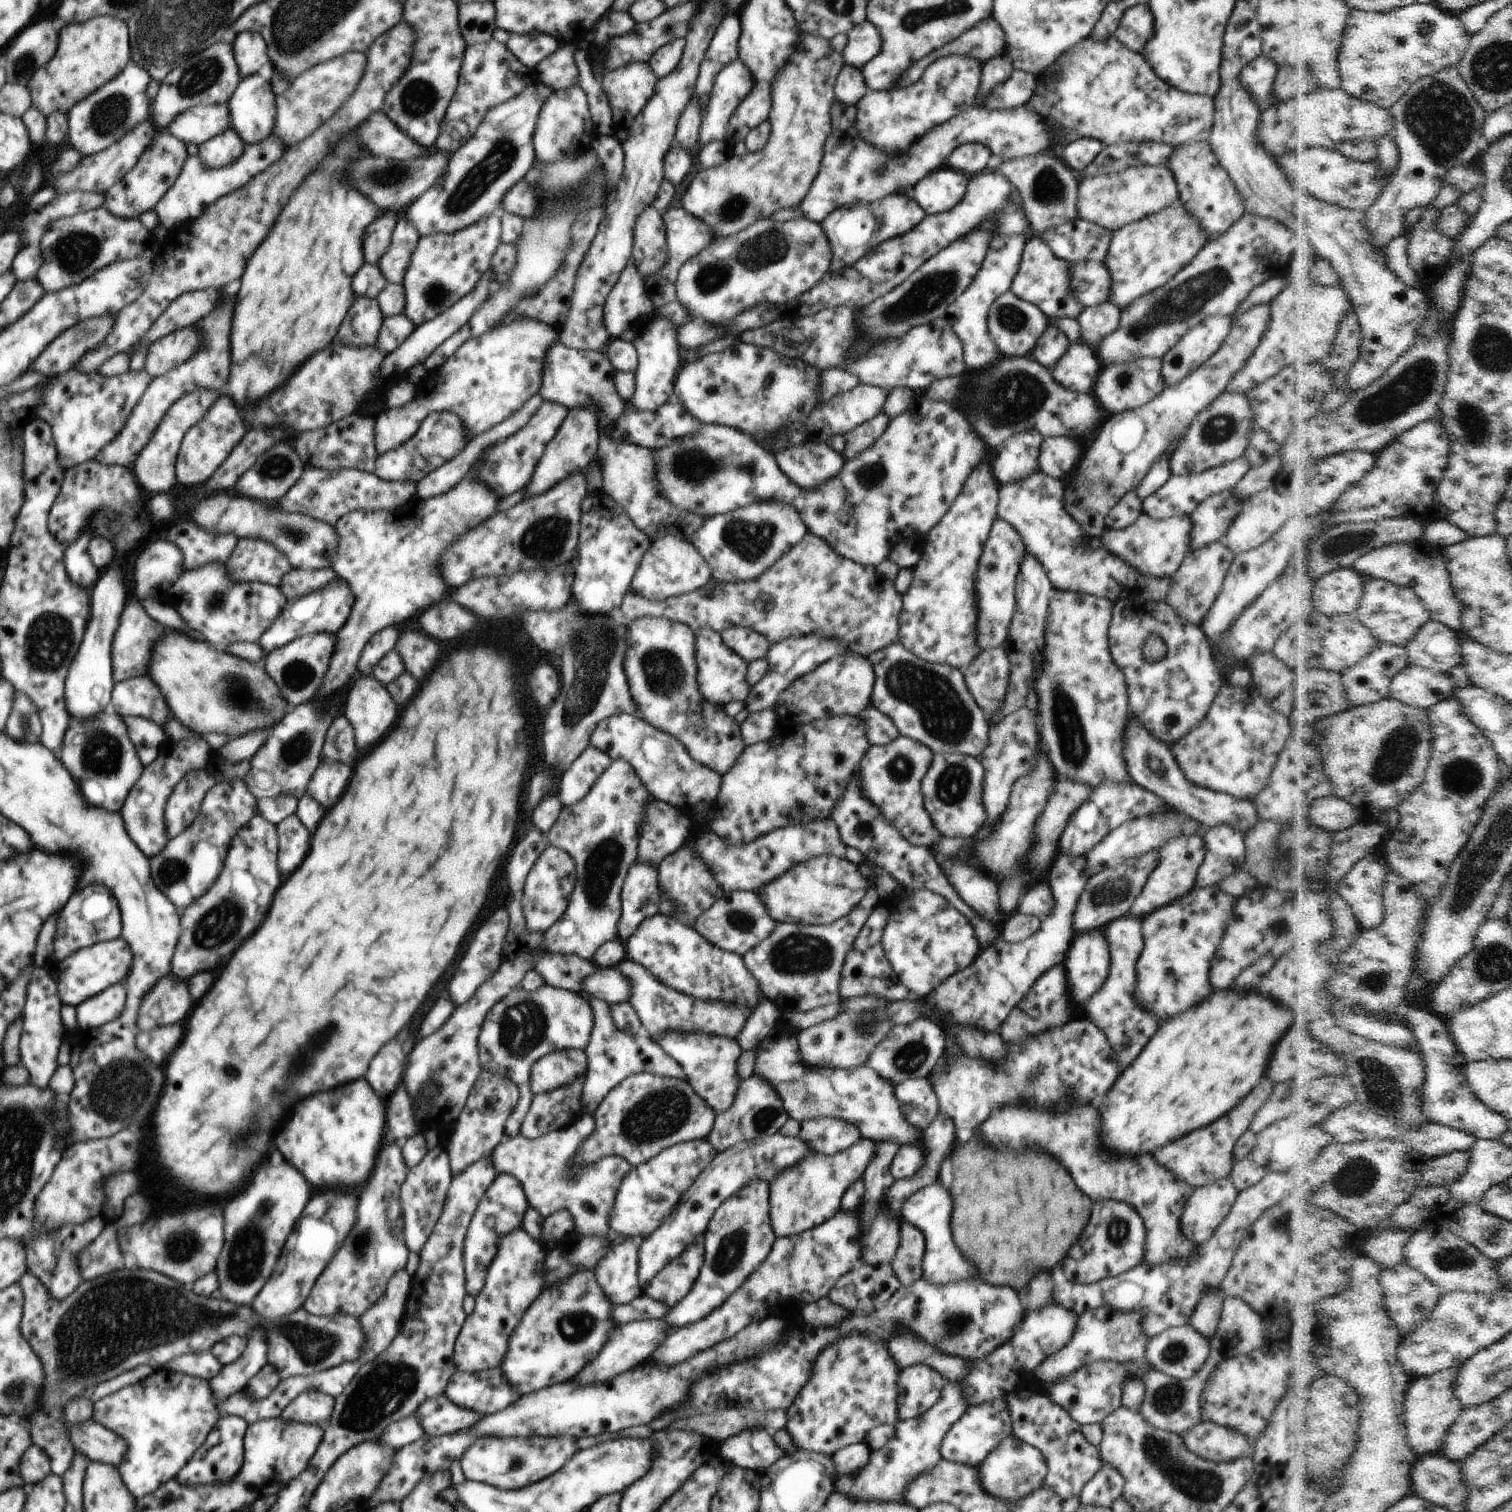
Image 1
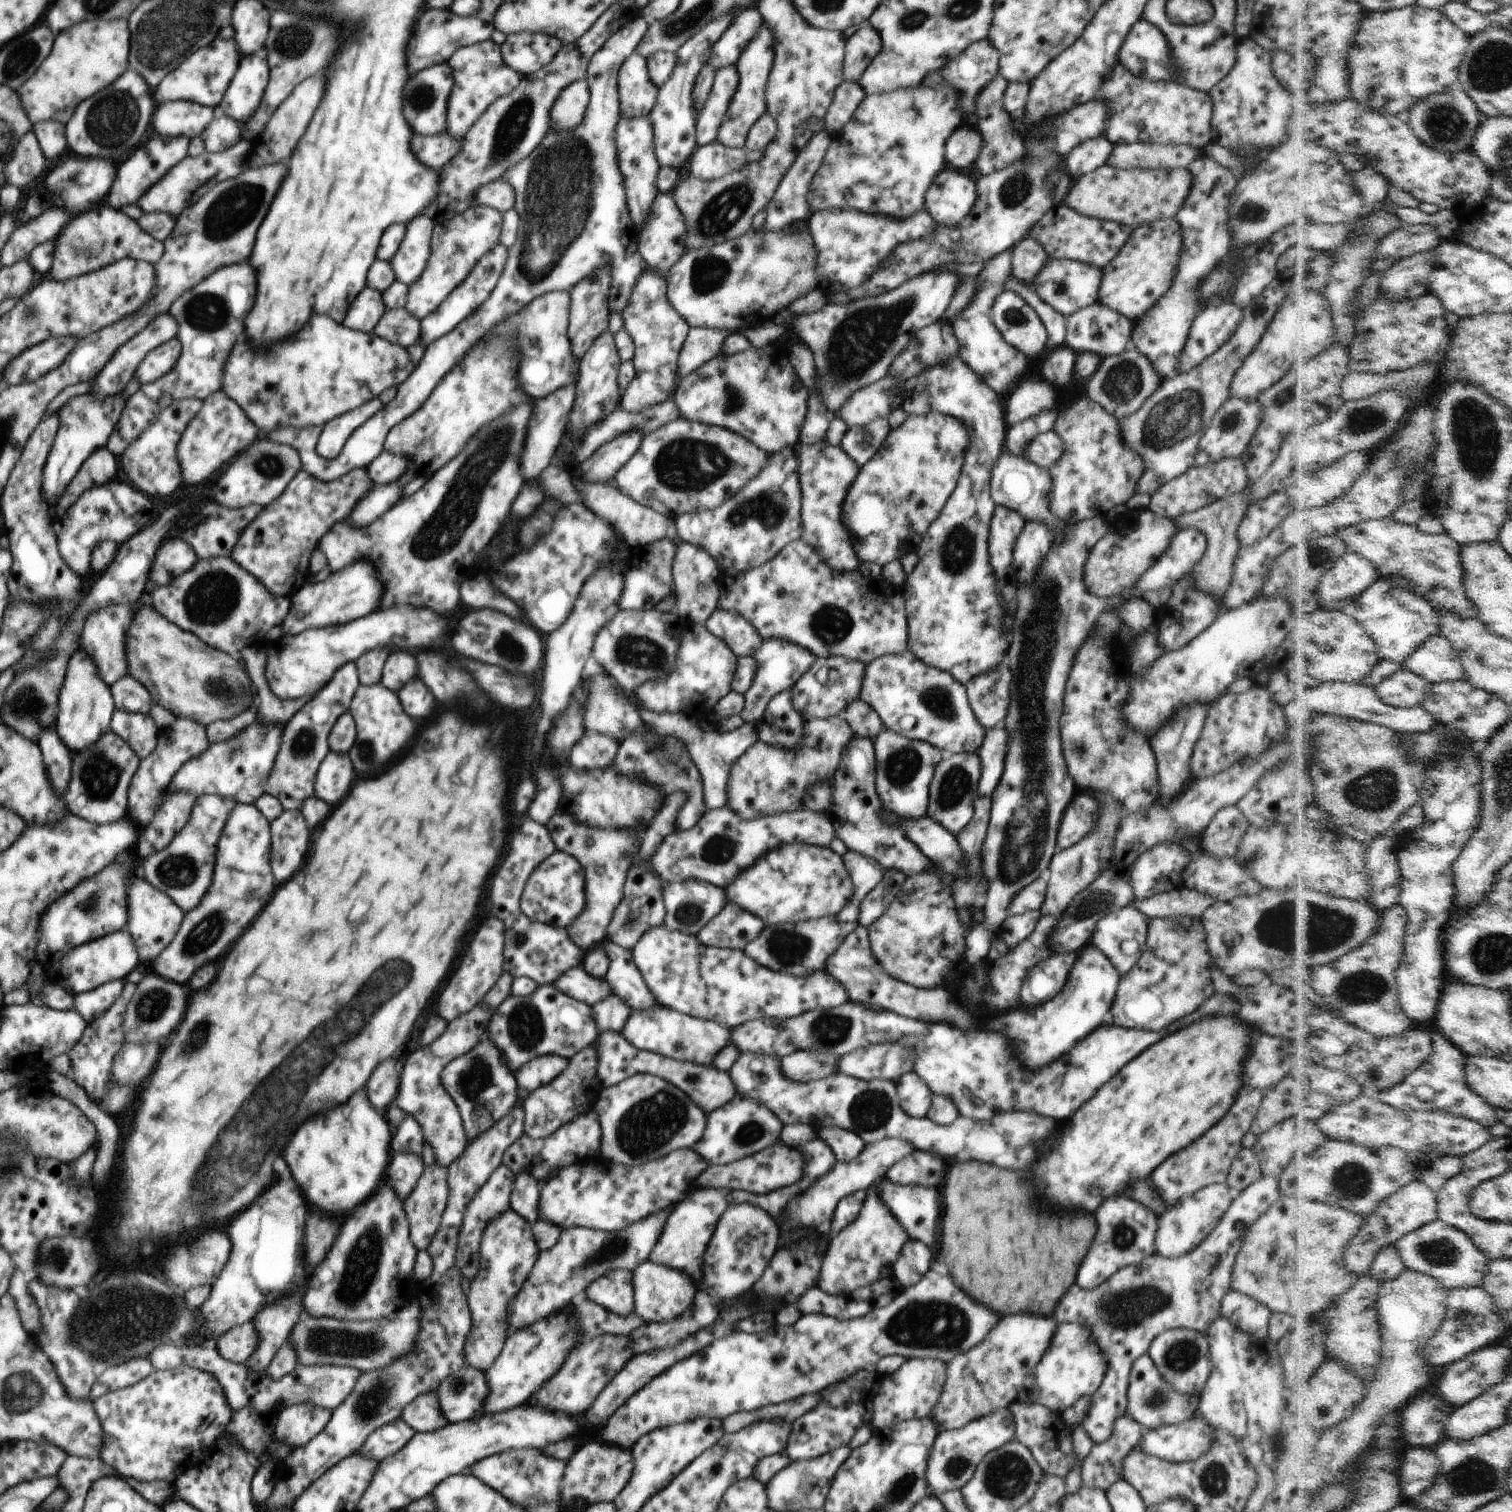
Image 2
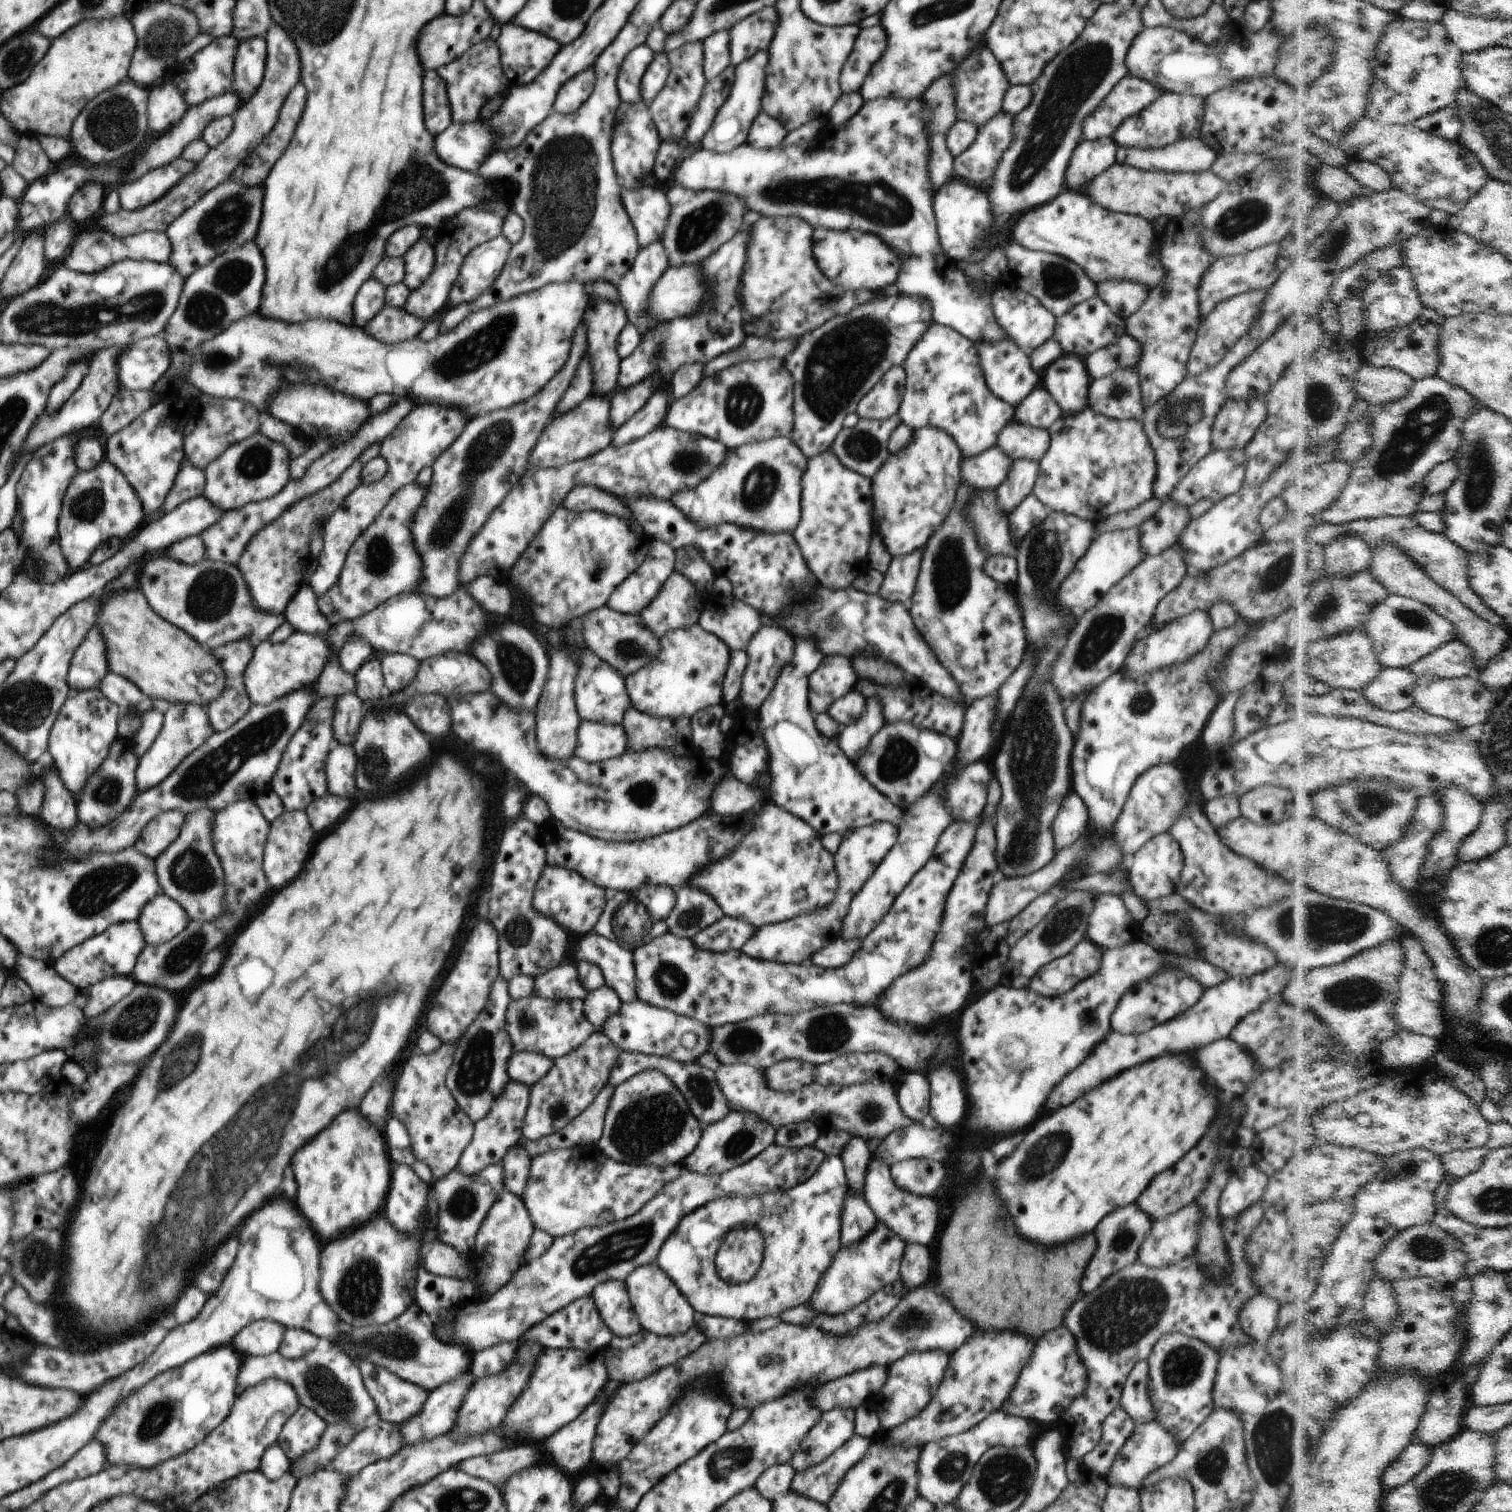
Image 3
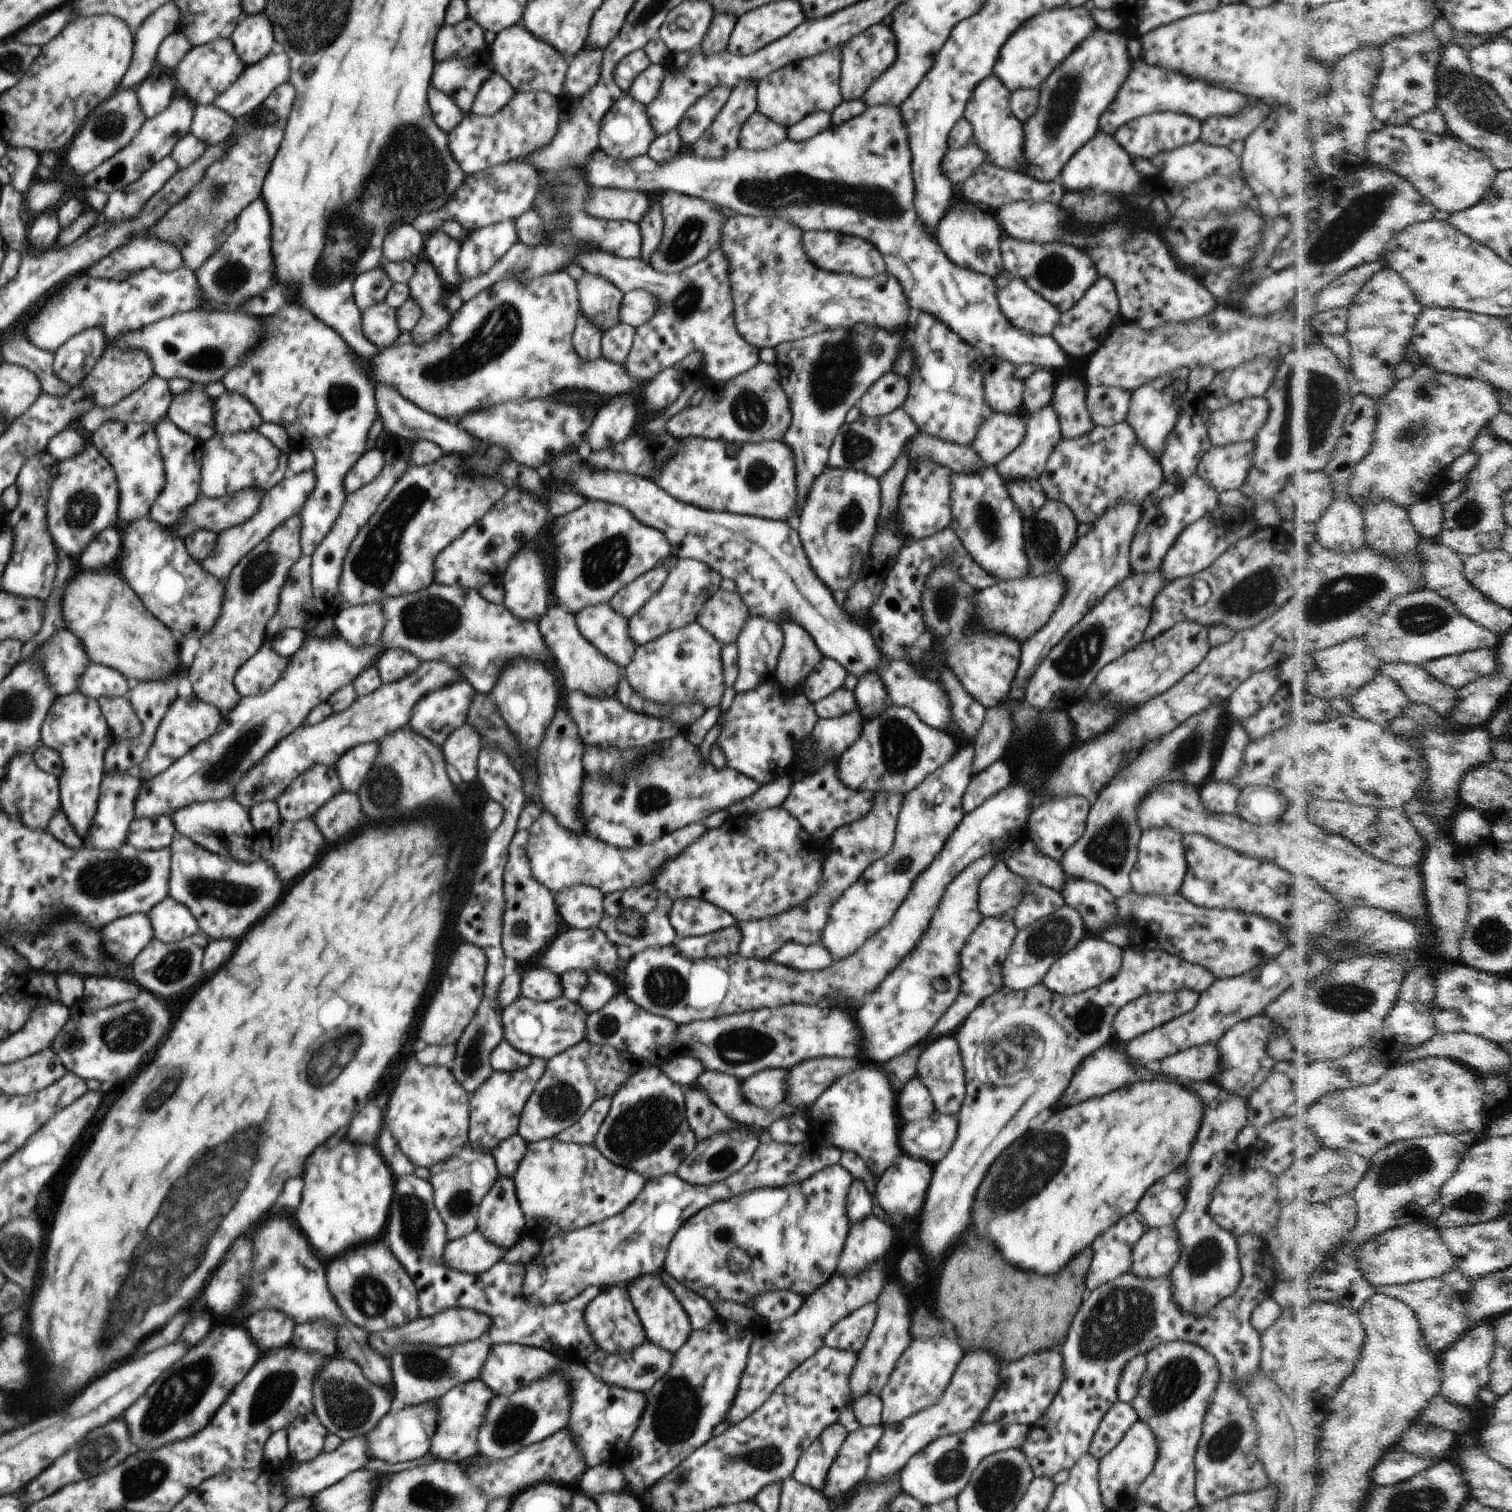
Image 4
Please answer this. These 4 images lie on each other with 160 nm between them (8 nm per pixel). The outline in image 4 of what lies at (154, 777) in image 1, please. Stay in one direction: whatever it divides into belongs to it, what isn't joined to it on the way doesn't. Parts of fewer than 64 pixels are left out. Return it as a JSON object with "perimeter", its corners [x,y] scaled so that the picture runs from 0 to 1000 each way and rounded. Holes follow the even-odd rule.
{"perimeter":[[[128,458],[124,460],[118,460],[113,464],[108,475],[104,479],[102,491],[98,495],[96,503],[94,503],[92,509],[93,516],[97,517],[105,513],[112,507],[114,507],[116,503],[126,497],[130,492],[136,490],[137,488],[139,488],[143,484],[143,481],[144,481],[146,476],[146,470],[142,467],[134,464]]]}

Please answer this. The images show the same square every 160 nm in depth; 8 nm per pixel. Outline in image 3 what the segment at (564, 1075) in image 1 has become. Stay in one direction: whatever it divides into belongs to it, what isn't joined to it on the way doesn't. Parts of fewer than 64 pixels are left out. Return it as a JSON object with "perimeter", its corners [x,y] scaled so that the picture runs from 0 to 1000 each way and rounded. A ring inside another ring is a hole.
{"perimeter":[[[339,696],[335,708],[341,716],[351,719],[361,712],[366,704],[366,700],[357,696]]]}

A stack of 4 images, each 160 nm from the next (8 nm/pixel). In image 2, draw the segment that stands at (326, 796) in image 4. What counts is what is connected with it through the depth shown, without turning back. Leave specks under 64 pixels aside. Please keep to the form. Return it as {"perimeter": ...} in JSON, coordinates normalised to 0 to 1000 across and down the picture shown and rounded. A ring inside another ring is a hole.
{"perimeter":[[[235,437],[226,440],[217,452],[212,455],[205,464],[187,480],[185,497],[179,512],[174,517],[174,524],[183,527],[187,536],[197,536],[202,528],[208,527],[208,517],[212,505],[219,497],[217,487],[221,478],[231,470],[233,461],[238,454]]]}

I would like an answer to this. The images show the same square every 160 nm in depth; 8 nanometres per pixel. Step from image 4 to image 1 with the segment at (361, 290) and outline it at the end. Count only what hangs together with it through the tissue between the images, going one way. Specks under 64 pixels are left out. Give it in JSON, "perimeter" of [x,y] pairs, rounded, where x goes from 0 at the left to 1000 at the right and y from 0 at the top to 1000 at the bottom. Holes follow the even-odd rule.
{"perimeter":[[[235,196],[225,215],[222,226],[230,229],[247,229],[254,209],[250,199]]]}

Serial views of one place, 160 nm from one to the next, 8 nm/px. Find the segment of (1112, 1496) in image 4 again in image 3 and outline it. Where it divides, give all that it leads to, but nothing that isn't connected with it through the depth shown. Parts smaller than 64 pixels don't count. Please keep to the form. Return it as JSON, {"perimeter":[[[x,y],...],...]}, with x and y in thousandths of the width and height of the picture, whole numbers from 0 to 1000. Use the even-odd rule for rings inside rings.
{"perimeter":[[[765,939],[753,942],[739,960],[731,979],[734,982],[743,982],[753,985],[758,977],[776,966],[782,956],[782,954]]]}

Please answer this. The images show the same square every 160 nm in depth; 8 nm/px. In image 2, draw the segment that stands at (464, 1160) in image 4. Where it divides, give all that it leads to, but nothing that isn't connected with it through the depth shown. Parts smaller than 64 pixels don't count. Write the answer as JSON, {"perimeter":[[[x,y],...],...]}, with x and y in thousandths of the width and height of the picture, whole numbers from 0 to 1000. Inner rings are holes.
{"perimeter":[[[331,771],[308,798],[302,826],[302,839],[304,839],[306,844],[310,845],[311,848],[314,846],[318,838],[318,827],[317,824],[318,823],[320,813],[329,804],[338,800],[338,790],[341,778],[341,777],[335,771]]]}

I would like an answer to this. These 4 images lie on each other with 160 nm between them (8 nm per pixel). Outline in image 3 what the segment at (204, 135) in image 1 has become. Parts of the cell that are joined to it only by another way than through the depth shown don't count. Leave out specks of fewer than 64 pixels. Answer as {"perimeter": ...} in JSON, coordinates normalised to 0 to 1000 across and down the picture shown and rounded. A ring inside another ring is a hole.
{"perimeter":[[[106,52],[99,60],[97,69],[99,86],[108,89],[120,79],[125,72],[125,69],[114,54],[108,54],[108,52]]]}

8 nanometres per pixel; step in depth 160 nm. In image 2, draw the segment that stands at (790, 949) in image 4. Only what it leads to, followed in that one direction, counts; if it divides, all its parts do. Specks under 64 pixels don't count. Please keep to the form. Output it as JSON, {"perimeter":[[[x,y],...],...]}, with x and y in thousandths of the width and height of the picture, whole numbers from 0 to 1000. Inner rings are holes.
{"perimeter":[[[568,612],[563,616],[559,622],[548,634],[546,642],[550,645],[558,653],[562,662],[571,665],[579,664],[586,669],[594,672],[616,676],[616,677],[626,677],[628,680],[634,680],[636,683],[644,683],[647,680],[647,672],[642,672],[638,667],[635,667],[624,653],[611,655],[591,647],[585,641],[583,641],[581,634],[577,632],[575,622],[575,612]]]}

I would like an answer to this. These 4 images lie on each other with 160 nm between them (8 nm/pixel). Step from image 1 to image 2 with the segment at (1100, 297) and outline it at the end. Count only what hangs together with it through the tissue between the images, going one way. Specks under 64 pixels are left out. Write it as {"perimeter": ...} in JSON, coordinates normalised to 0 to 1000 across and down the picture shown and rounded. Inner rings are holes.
{"perimeter":[[[694,171],[686,184],[683,185],[683,188],[684,188],[683,191],[690,200],[694,200],[697,205],[707,210],[716,203],[719,203],[727,198],[729,182],[729,179],[726,176],[718,173]]]}

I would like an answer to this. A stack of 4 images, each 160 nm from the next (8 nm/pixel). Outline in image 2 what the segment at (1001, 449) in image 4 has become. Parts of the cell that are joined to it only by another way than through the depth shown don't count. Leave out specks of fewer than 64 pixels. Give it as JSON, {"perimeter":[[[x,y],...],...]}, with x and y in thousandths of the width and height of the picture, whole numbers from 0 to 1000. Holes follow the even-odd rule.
{"perimeter":[[[697,284],[692,285],[685,288],[680,293],[677,302],[690,310],[694,310],[697,308],[702,302],[704,298],[703,291]]]}

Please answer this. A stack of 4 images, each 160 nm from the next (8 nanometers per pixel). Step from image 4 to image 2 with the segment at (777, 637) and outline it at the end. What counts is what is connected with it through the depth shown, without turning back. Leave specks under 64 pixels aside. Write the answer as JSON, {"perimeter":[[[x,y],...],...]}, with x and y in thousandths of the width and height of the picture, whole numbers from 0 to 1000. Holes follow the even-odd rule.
{"perimeter":[[[505,423],[501,430],[498,433],[501,437],[501,445],[496,455],[491,459],[493,465],[490,471],[492,478],[502,479],[510,462],[522,456],[529,450],[529,448],[536,443],[540,434],[533,428],[517,423]]]}

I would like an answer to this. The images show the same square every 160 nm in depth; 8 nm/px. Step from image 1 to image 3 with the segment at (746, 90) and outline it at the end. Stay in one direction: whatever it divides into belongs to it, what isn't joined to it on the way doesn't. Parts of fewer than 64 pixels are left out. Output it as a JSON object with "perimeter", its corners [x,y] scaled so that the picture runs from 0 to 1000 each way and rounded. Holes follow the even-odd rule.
{"perimeter":[[[481,43],[474,52],[468,54],[453,87],[454,95],[462,95],[466,91],[474,74],[481,65],[485,52],[486,44]]]}

